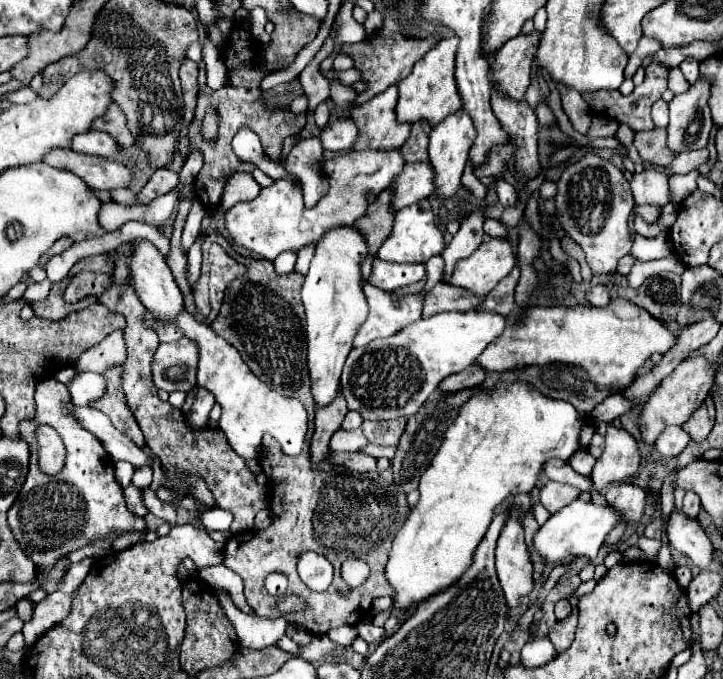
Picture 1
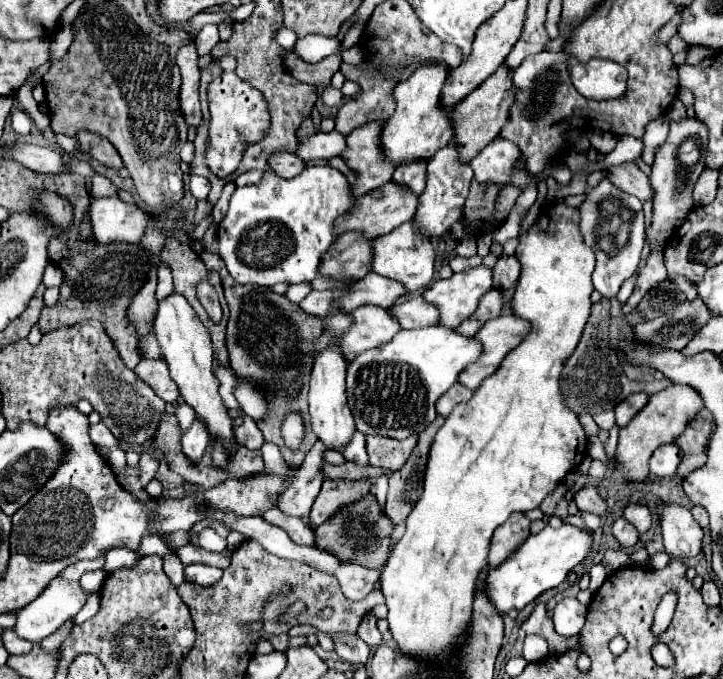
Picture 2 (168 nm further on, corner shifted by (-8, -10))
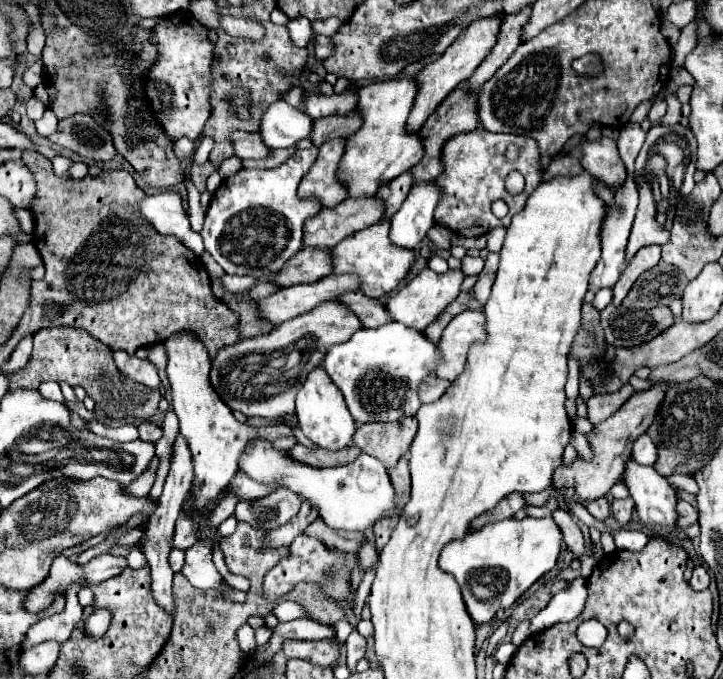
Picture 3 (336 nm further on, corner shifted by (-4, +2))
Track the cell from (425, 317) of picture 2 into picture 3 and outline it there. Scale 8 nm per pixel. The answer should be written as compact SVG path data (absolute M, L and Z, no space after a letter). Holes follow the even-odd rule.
M348 292L338 300L342 300L364 322L364 328L378 328L392 322L392 316L384 302L372 300L370 296L364 296L364 292Z

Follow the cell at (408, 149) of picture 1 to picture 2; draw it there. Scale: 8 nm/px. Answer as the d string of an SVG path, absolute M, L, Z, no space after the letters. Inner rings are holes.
M418 160L418 162L402 164L402 166L394 172L392 182L410 188L410 190L418 196L418 194L422 192L424 184L426 184L426 162L424 162L424 160Z

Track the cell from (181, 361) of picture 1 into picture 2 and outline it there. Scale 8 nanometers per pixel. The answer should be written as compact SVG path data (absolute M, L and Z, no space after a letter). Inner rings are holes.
M142 360L134 368L136 376L146 382L164 402L176 402L180 398L178 386L174 386L174 380L168 374L164 360Z

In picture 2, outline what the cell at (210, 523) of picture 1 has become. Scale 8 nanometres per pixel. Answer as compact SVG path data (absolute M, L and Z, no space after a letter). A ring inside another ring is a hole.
M206 528L200 532L200 546L208 552L216 552L220 554L222 550L226 550L226 538L220 538L214 530Z

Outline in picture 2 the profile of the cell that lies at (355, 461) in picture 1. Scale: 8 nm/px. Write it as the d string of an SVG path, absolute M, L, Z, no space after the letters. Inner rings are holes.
M326 480L322 484L322 490L312 506L312 512L308 516L308 526L314 530L318 524L324 524L338 512L338 508L344 508L346 504L352 504L360 500L368 492L366 482L346 482L346 480Z

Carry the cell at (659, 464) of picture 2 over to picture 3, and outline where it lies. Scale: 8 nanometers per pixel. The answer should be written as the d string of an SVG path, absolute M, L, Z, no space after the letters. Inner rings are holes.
M642 434L642 436L634 442L632 458L634 458L638 464L654 466L654 464L656 464L656 460L658 460L658 446L654 444L654 440L652 440L650 436Z

